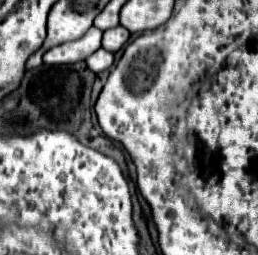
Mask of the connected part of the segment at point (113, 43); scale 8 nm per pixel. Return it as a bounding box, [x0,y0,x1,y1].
[102,25,130,53]

